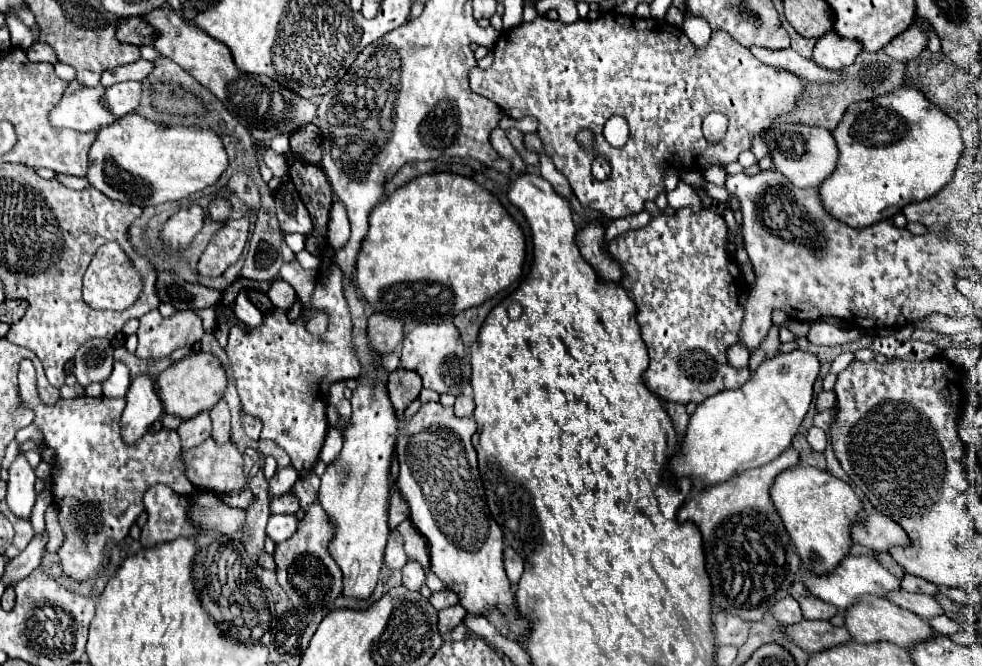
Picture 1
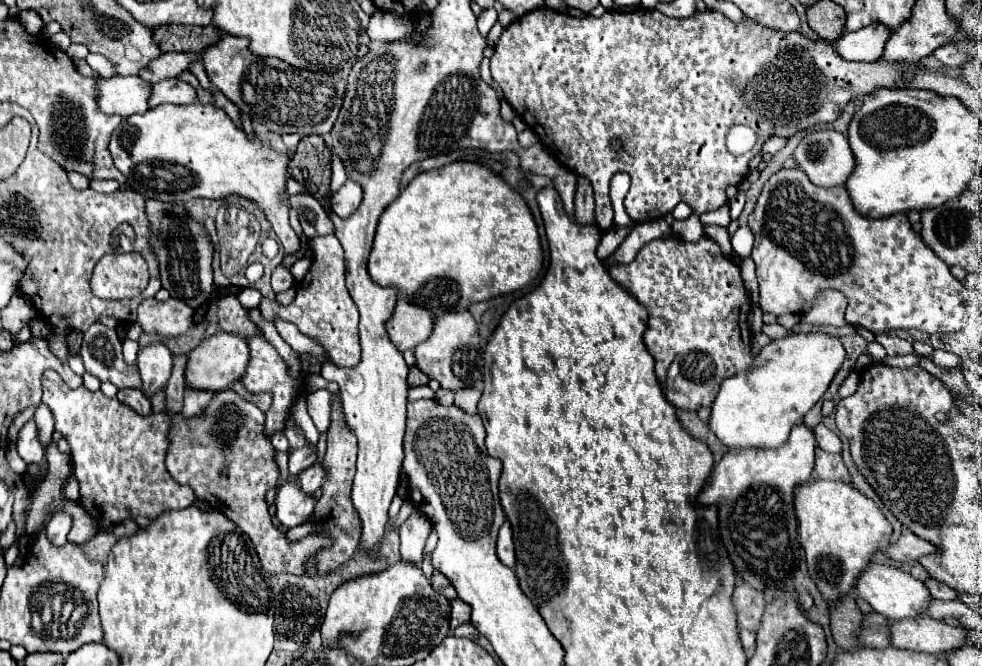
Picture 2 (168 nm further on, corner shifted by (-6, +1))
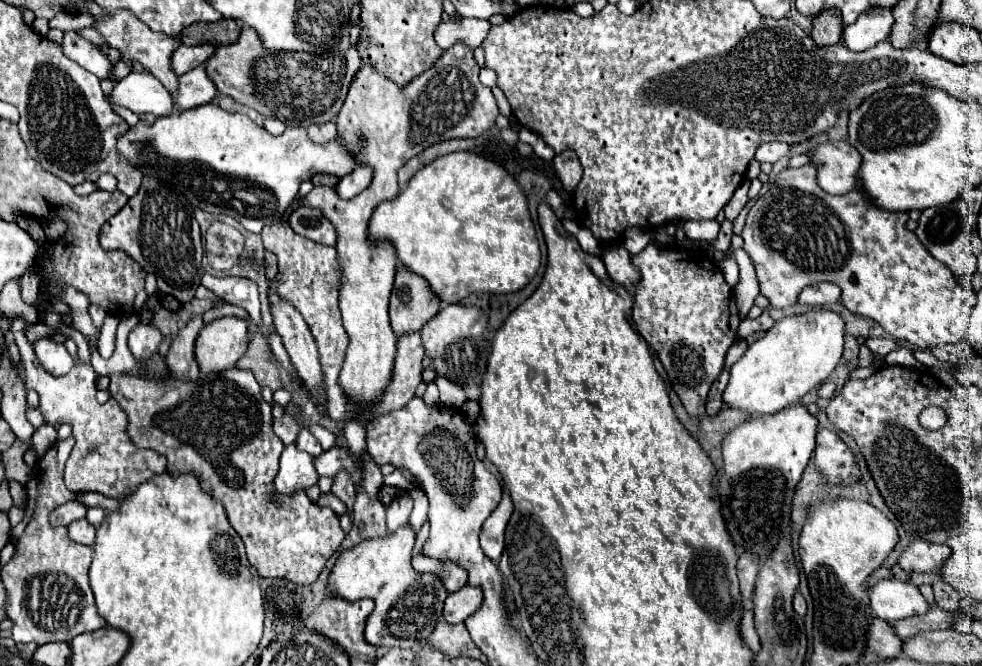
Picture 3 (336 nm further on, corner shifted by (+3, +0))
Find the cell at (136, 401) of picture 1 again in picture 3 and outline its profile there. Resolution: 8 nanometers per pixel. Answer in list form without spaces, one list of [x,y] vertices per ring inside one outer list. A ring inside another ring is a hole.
[[[140,323],[140,325],[130,333],[128,345],[130,345],[130,351],[132,351],[132,355],[136,357],[136,361],[146,363],[148,359],[152,359],[152,357],[156,355],[160,341],[162,341],[162,335],[160,335],[160,331],[158,331],[156,327]]]

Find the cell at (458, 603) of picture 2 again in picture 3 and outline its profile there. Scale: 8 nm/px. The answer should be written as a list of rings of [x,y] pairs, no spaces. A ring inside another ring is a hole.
[[[462,587],[456,593],[450,593],[444,603],[444,619],[448,623],[464,623],[466,617],[470,617],[482,603],[482,589],[478,587]]]

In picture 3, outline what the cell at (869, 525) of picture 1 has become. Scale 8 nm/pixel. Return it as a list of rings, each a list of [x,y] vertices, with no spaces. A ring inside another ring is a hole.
[[[914,539],[900,555],[898,565],[904,571],[912,571],[912,573],[932,571],[932,569],[938,569],[942,561],[948,559],[948,555],[950,555],[950,549],[946,545],[934,545],[924,539]]]

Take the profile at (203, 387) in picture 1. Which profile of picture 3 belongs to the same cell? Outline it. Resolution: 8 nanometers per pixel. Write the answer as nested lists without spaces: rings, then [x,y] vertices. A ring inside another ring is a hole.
[[[222,317],[202,327],[194,345],[194,355],[202,373],[220,373],[232,369],[246,347],[246,321],[238,317]]]

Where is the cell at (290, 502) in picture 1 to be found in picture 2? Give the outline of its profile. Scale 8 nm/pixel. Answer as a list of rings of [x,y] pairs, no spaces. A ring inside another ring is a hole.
[[[315,462],[315,464],[309,466],[307,470],[303,470],[303,472],[299,474],[299,478],[301,478],[301,488],[303,488],[305,492],[315,492],[315,490],[319,490],[319,488],[323,486],[325,468],[323,468],[323,464]]]

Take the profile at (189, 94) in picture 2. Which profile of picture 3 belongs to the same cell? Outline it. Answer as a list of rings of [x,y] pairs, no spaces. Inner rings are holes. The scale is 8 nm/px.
[[[200,65],[180,77],[178,89],[172,93],[172,105],[176,111],[184,111],[184,109],[192,109],[192,107],[210,103],[214,95],[216,95],[216,87],[206,77],[204,65]]]

